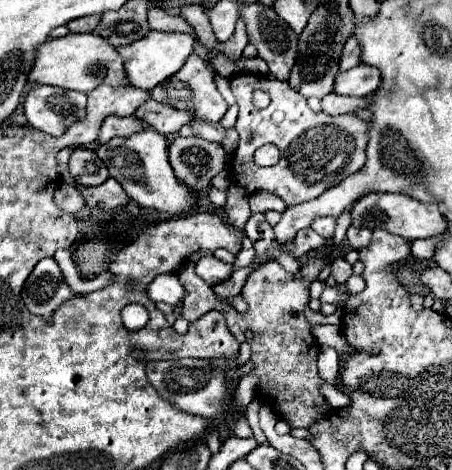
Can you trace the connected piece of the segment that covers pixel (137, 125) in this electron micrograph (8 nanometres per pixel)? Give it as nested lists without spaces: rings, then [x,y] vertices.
[[[107,116],[101,130],[99,130],[99,142],[105,144],[115,136],[131,136],[145,128],[145,124],[137,116]]]

